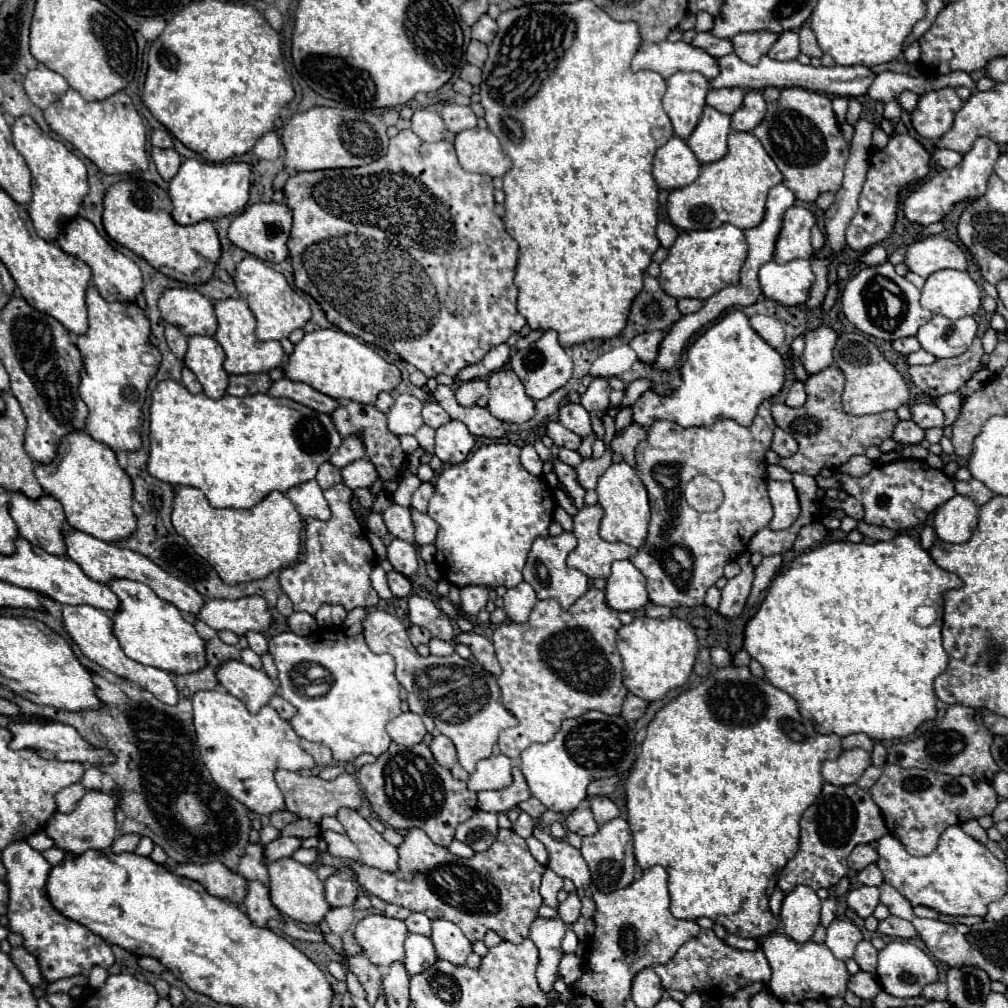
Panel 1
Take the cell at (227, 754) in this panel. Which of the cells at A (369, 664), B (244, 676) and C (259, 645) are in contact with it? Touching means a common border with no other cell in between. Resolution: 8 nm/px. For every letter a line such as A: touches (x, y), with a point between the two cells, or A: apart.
A: touches (294, 729)
B: touches (242, 702)
C: apart

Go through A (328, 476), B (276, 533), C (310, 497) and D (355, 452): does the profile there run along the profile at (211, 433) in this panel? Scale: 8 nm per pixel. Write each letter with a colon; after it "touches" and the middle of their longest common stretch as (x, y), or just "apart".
A: touches (318, 467)
B: touches (228, 507)
C: touches (299, 484)
D: touches (335, 450)

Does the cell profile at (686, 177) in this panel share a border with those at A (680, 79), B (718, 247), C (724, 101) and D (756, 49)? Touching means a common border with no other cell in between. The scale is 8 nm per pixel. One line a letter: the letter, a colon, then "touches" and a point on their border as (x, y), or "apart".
A: touches (678, 137)
B: apart
C: apart
D: apart

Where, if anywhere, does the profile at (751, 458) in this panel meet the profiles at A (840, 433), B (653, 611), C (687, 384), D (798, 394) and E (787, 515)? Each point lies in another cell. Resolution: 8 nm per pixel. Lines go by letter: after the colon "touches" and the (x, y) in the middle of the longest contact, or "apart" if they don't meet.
A: touches (772, 417)
B: touches (660, 605)
C: touches (705, 425)
D: apart
E: touches (770, 502)

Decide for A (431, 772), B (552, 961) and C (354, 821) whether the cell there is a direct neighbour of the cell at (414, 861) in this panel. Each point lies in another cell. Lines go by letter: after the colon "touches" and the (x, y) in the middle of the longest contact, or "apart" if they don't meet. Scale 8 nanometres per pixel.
A: touches (427, 835)
B: touches (530, 926)
C: touches (383, 870)

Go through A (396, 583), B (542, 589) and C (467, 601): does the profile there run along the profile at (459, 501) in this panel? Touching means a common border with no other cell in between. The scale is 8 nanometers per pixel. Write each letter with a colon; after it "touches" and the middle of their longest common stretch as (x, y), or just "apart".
A: apart
B: touches (528, 553)
C: touches (475, 585)

